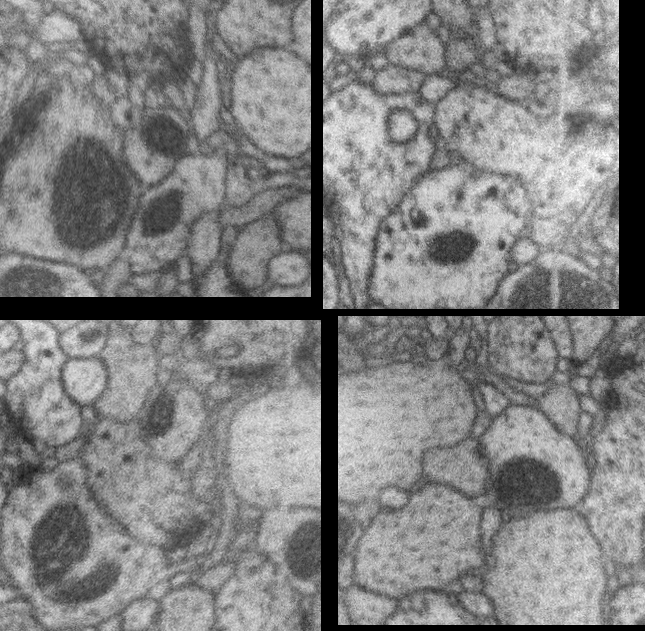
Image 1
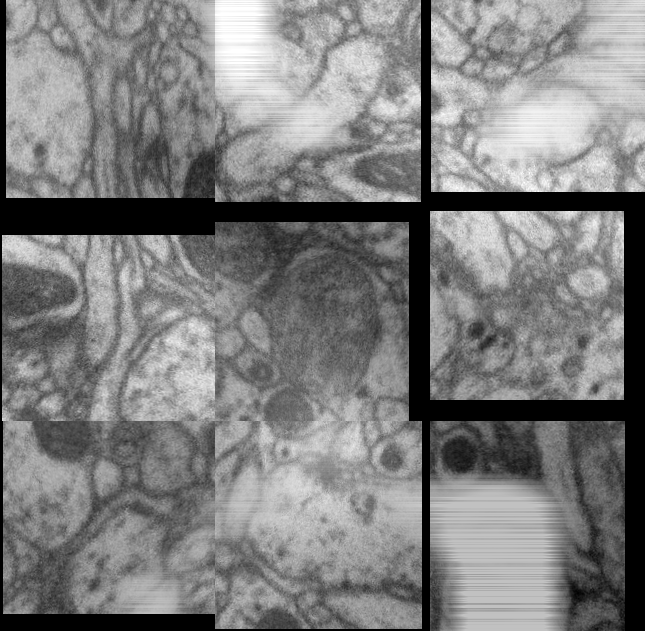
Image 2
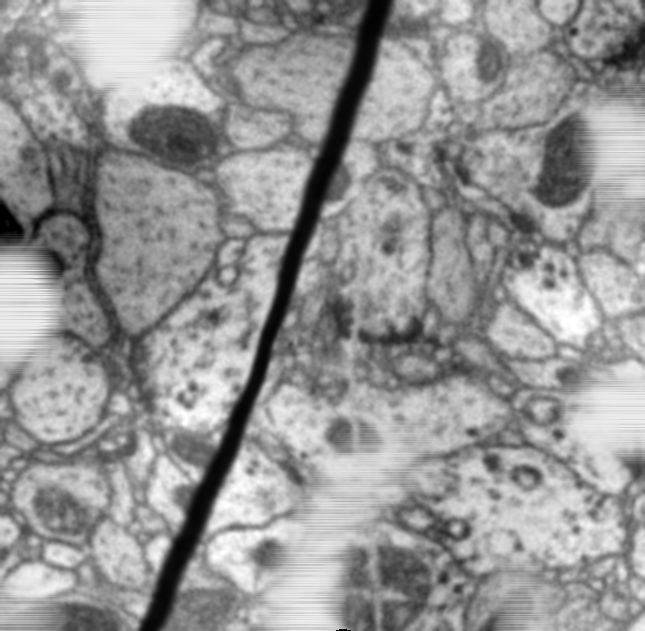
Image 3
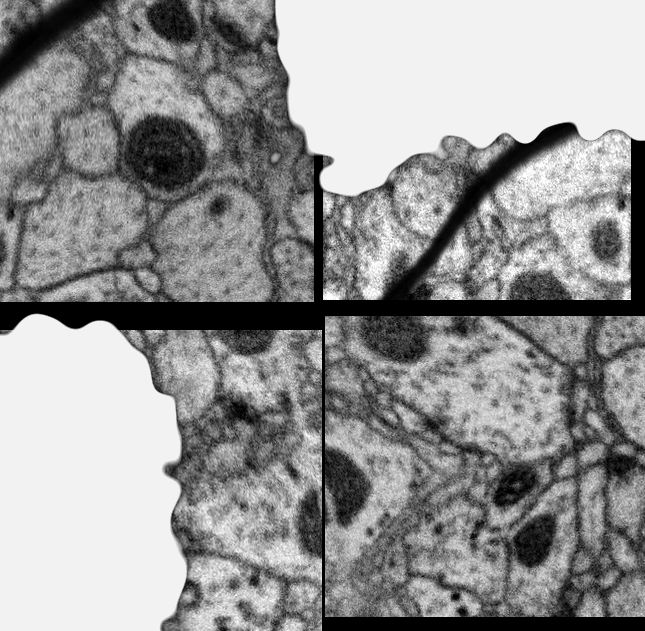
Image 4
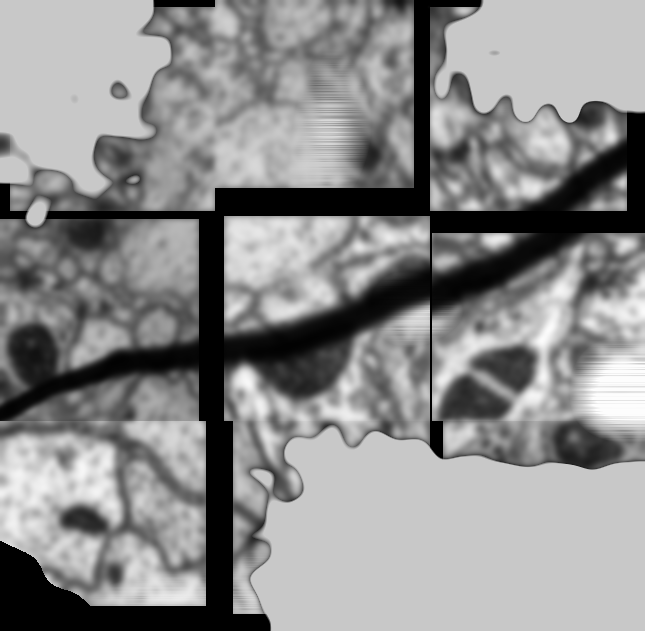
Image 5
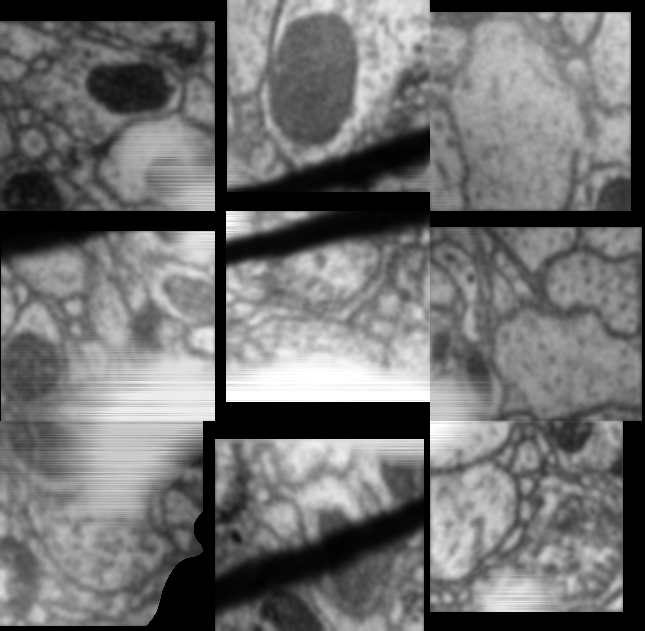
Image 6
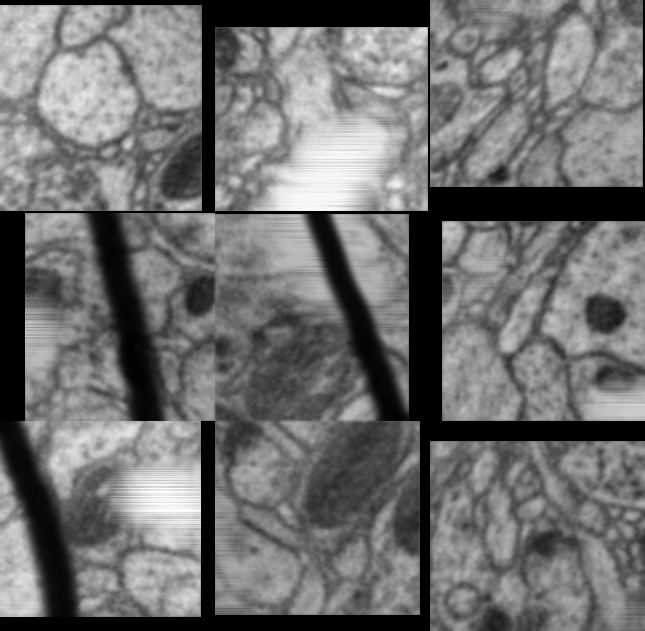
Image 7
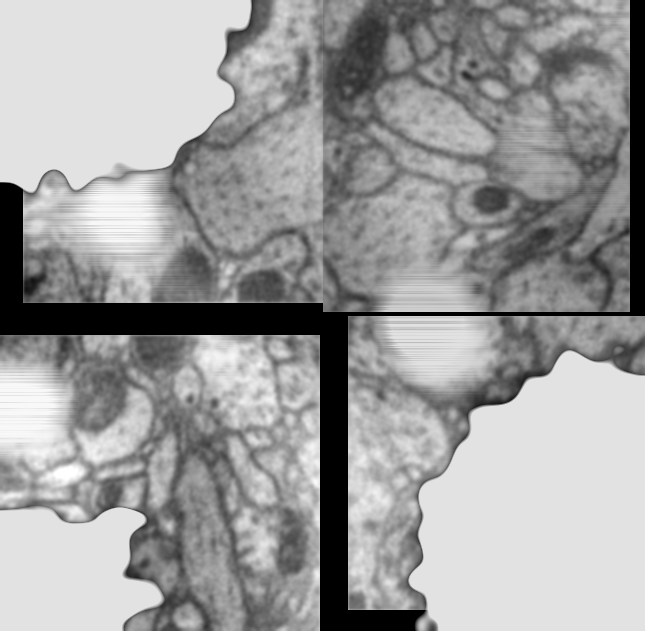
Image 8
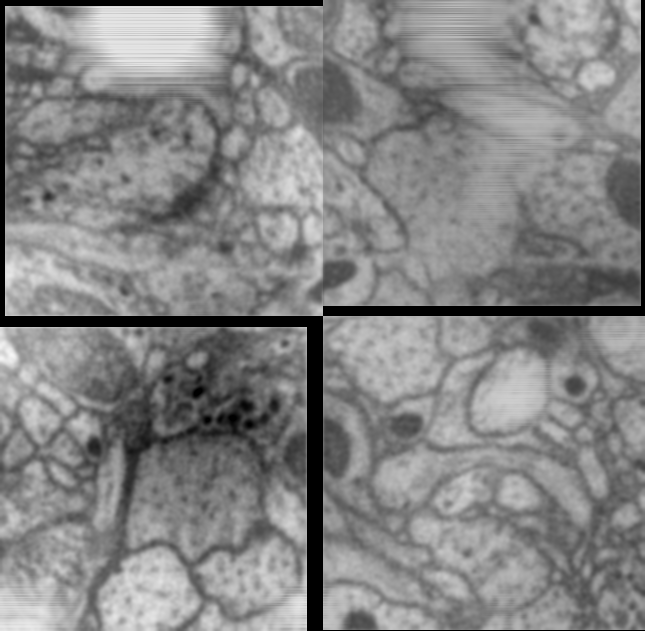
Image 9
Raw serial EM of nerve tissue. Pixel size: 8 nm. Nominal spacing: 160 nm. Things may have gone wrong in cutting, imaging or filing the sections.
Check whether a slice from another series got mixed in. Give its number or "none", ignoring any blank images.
2

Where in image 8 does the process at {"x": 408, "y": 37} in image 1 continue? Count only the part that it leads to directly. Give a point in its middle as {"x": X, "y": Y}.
{"x": 112, "y": 425}

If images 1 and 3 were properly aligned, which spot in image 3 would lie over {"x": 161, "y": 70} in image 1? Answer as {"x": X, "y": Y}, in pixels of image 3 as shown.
{"x": 177, "y": 391}

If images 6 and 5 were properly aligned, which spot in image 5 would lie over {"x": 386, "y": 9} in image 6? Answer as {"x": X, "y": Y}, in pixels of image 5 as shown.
{"x": 309, "y": 426}

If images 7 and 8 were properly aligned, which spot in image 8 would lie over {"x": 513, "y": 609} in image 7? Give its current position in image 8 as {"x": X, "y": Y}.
{"x": 548, "y": 103}

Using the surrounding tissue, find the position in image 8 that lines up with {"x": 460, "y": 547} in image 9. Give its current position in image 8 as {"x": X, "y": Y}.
{"x": 595, "y": 131}

